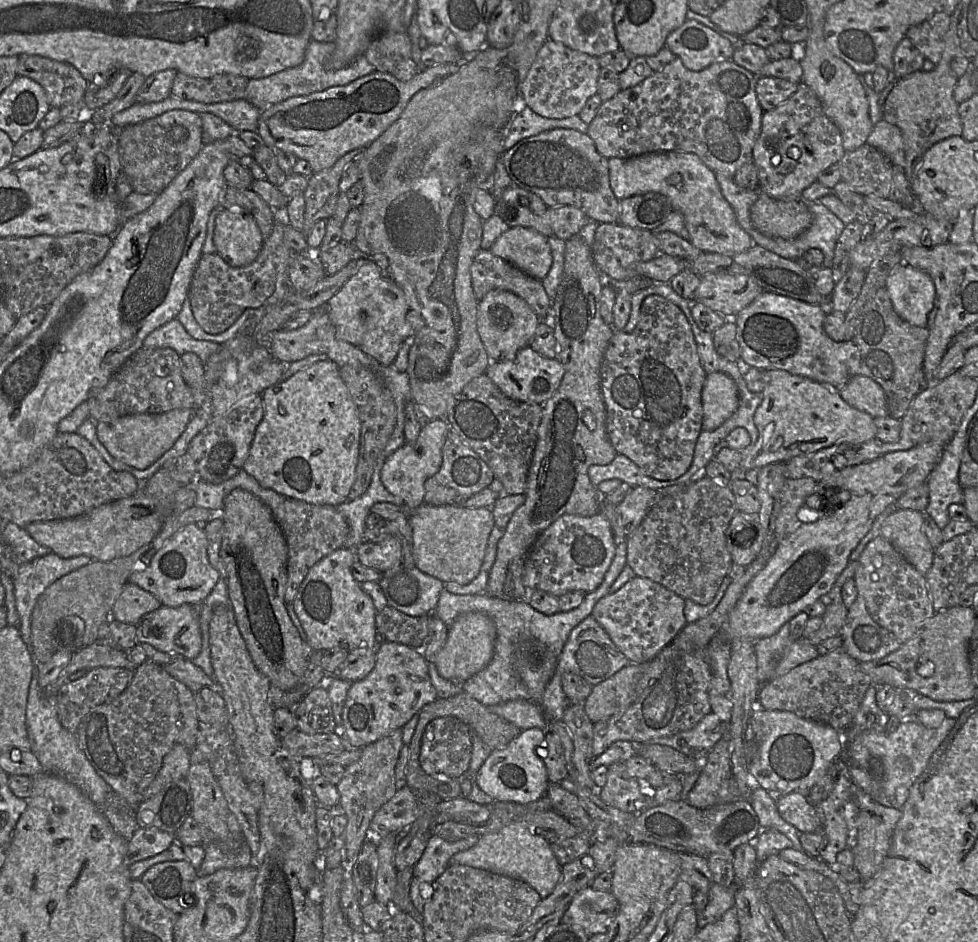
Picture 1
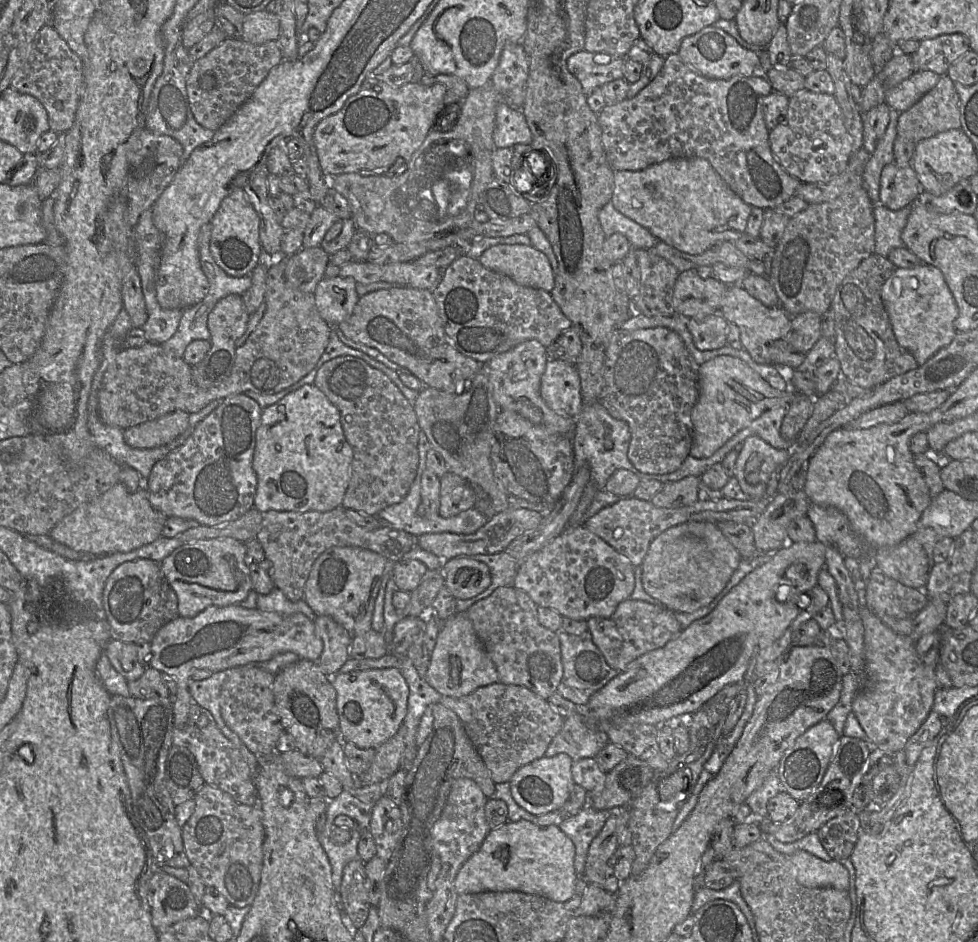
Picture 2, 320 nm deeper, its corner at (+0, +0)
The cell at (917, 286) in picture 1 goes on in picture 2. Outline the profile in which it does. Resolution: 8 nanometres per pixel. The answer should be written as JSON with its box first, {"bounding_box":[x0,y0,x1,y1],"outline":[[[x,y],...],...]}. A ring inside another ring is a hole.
{"bounding_box":[881,263,958,366],"outline":[[[924,263],[911,269],[896,267],[882,285],[881,299],[897,342],[914,356],[919,366],[953,340],[958,307],[938,268]]]}

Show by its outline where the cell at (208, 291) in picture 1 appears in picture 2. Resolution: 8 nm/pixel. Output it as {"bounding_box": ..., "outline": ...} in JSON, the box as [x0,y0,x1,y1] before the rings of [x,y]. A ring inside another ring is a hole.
{"bounding_box":[192,294,250,389],"outline":[[[229,294],[216,303],[207,321],[210,350],[199,363],[192,365],[192,377],[199,387],[207,389],[217,386],[230,375],[236,357],[236,340],[245,332],[250,316],[241,295]]]}

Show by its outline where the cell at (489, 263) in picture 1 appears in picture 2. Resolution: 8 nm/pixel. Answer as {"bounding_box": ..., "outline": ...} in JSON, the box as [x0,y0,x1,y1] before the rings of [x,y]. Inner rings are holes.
{"bounding_box":[432,253,572,364],"outline":[[[465,253],[442,271],[441,279],[432,293],[445,333],[453,347],[482,364],[488,364],[495,356],[527,340],[537,340],[547,348],[572,327],[572,322],[563,314],[549,292],[522,286],[502,273],[485,268],[478,259]]]}

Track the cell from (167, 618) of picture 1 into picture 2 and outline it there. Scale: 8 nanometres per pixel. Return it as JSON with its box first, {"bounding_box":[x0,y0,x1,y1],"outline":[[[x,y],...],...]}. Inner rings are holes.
{"bounding_box":[150,605,323,728],"outline":[[[231,605],[208,607],[192,618],[177,617],[159,629],[151,641],[151,649],[150,666],[169,674],[177,683],[177,693],[173,698],[174,726],[183,728],[194,703],[189,682],[195,670],[219,672],[268,661],[282,652],[294,652],[302,659],[317,662],[323,651],[323,642],[314,622],[302,613],[279,614]]]}

